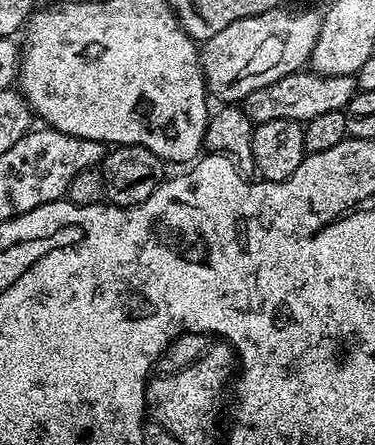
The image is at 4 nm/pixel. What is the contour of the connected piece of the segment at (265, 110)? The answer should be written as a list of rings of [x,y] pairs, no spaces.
[[[303,69],[272,81],[272,85],[264,85],[264,89],[252,89],[240,106],[255,125],[264,121],[296,121],[304,125],[312,117],[320,117],[320,113],[345,111],[355,94],[355,76],[320,75]]]

